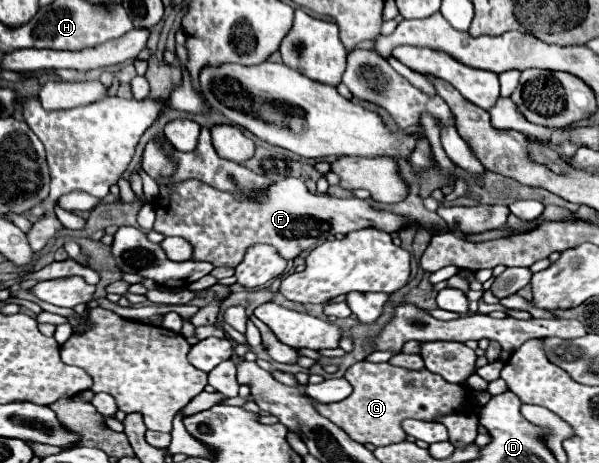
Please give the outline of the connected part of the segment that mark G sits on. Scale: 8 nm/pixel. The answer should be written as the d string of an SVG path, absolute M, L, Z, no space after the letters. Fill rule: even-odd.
M360 361L346 371L346 379L352 383L354 391L340 403L318 405L312 397L306 397L316 411L342 427L354 441L372 443L372 445L390 445L406 441L406 431L402 429L404 419L422 419L436 421L450 413L468 413L472 409L466 385L454 385L442 381L436 373L408 371L402 367L392 367L390 363L368 363Z

